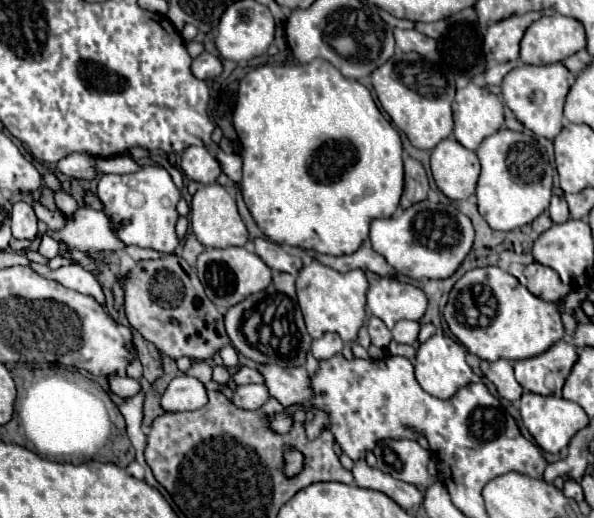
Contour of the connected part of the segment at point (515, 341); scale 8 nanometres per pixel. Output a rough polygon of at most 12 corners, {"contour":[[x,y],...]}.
{"contour":[[498,269],[468,271],[444,319],[486,361],[564,337],[558,307]]}

